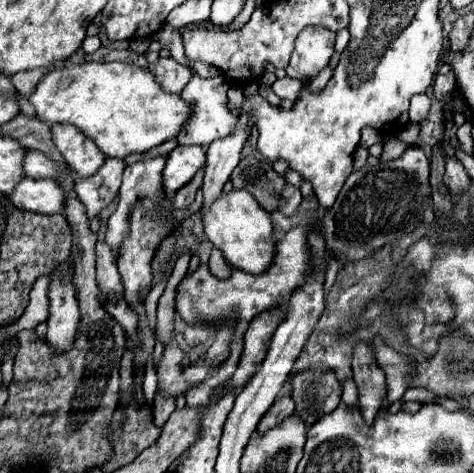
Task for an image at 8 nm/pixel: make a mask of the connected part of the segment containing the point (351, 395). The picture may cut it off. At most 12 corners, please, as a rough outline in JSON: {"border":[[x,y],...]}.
{"border":[[352,378],[342,384],[341,398],[349,407],[358,406],[358,390]]}

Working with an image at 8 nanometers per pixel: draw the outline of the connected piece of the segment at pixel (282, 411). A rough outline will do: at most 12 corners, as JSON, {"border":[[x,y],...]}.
{"border":[[286,389],[258,423],[258,433],[276,427],[294,413],[294,401]]}

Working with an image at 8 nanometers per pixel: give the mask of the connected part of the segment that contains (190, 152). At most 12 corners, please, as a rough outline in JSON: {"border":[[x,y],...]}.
{"border":[[178,145],[164,167],[176,193],[206,163],[202,147]]}

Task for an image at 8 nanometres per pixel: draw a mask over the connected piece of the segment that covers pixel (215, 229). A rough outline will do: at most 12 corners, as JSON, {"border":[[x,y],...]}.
{"border":[[222,193],[202,213],[230,267],[274,263],[270,213],[250,193]]}

